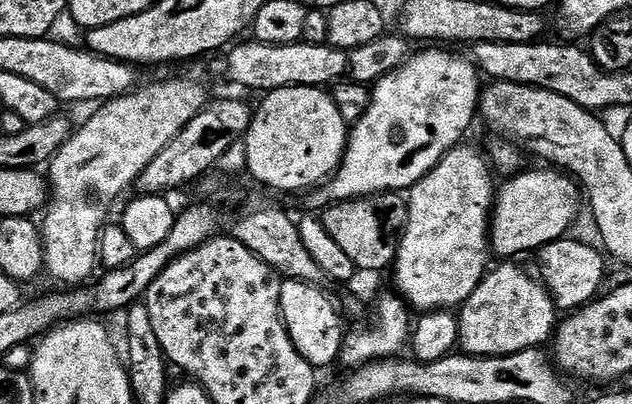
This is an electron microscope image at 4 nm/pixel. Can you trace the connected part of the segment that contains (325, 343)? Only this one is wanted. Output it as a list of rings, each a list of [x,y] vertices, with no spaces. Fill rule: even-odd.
[[[283,281],[280,288],[280,312],[286,325],[288,336],[308,360],[308,364],[315,368],[330,366],[337,363],[342,356],[342,339],[346,337],[347,327],[342,327],[343,311],[325,294],[322,286],[314,286],[310,282]],[[339,310],[339,311],[338,311]]]

